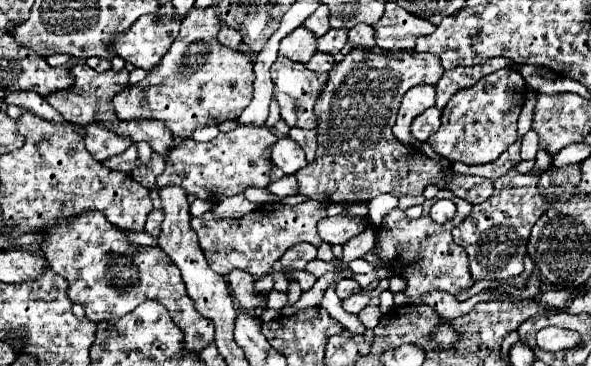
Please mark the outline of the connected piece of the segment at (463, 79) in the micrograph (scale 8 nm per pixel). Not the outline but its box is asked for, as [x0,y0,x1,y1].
[437,57,513,109]

